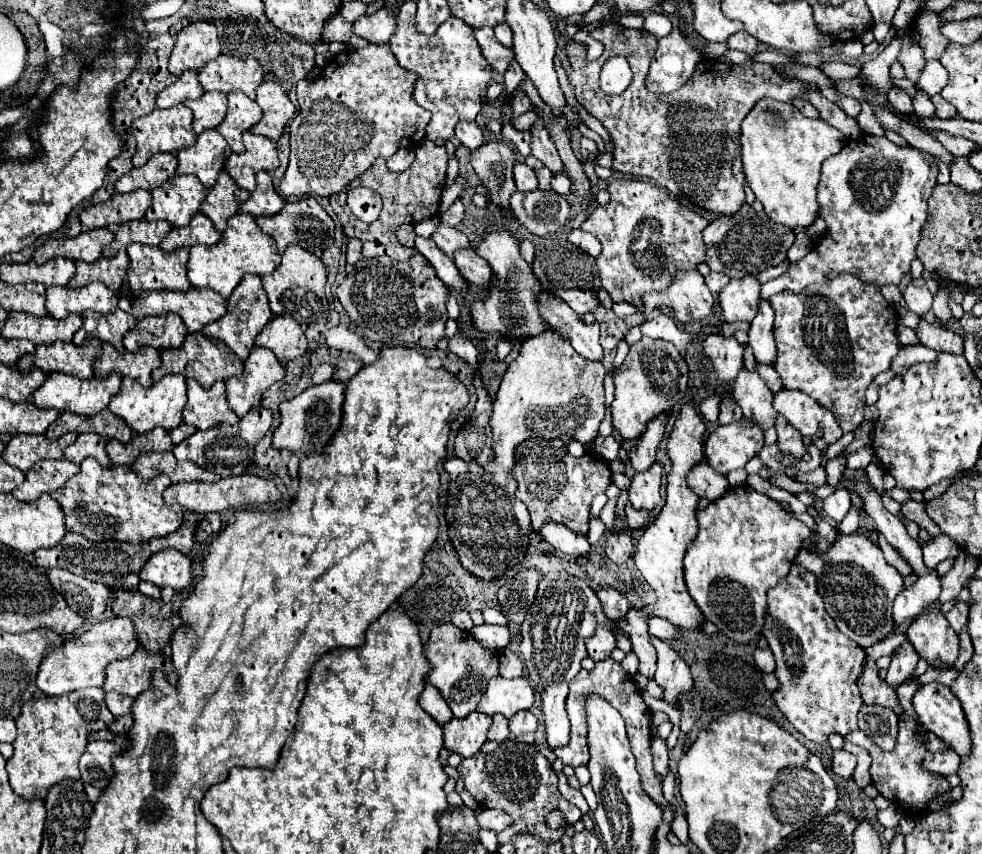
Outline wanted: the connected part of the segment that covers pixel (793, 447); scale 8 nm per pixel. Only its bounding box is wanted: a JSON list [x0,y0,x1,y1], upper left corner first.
[776,415,806,457]

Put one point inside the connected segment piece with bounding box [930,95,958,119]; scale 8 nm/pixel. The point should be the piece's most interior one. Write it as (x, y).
(944, 110)

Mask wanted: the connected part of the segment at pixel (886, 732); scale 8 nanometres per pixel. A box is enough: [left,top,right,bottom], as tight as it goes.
[858,705,898,751]

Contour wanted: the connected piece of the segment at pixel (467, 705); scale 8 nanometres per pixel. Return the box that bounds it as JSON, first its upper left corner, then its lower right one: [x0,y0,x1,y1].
[424,623,498,719]

